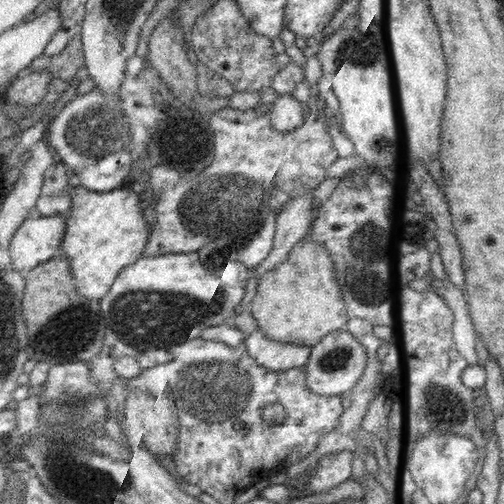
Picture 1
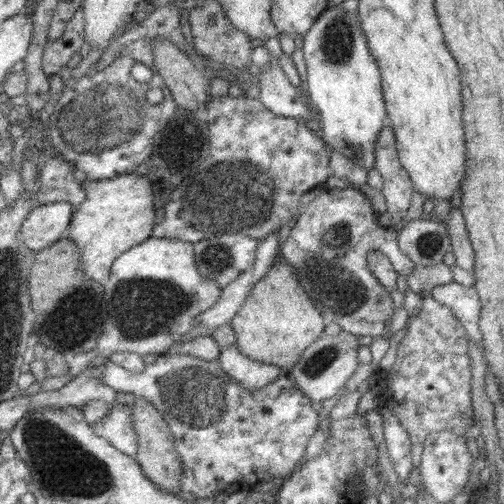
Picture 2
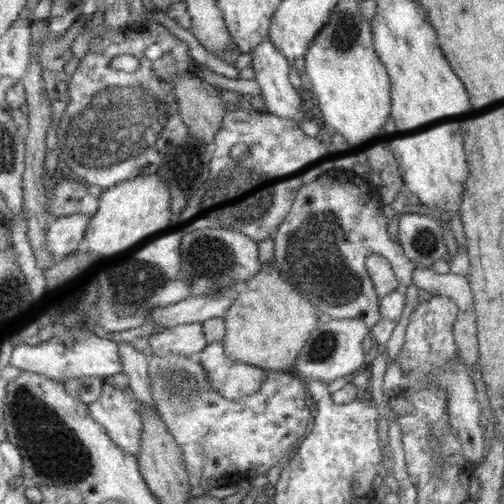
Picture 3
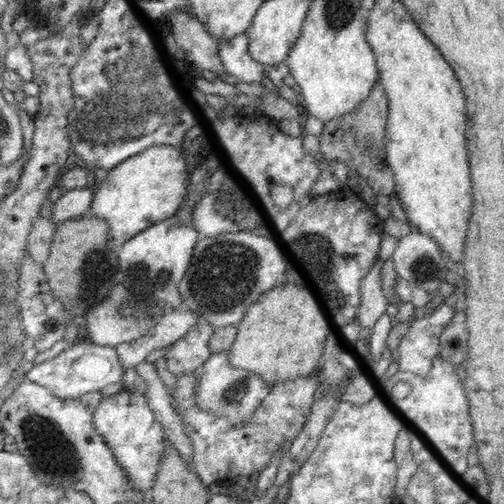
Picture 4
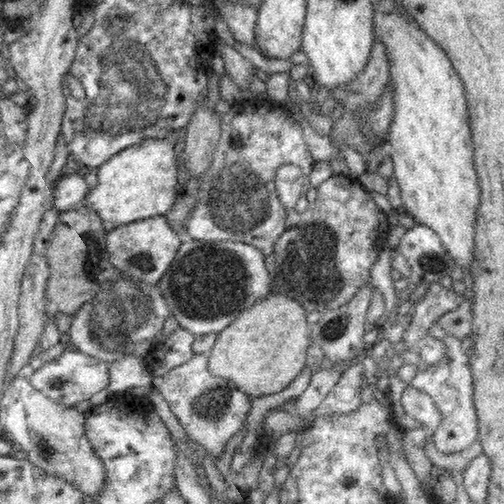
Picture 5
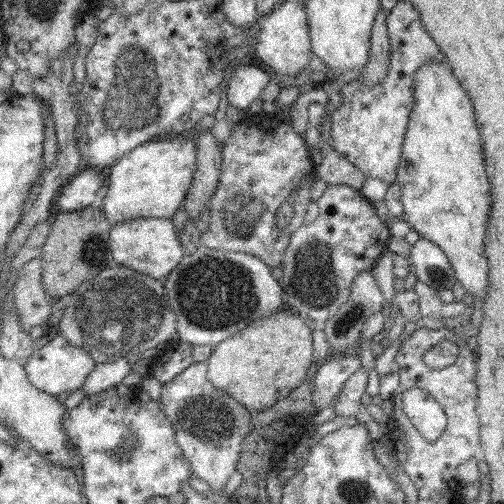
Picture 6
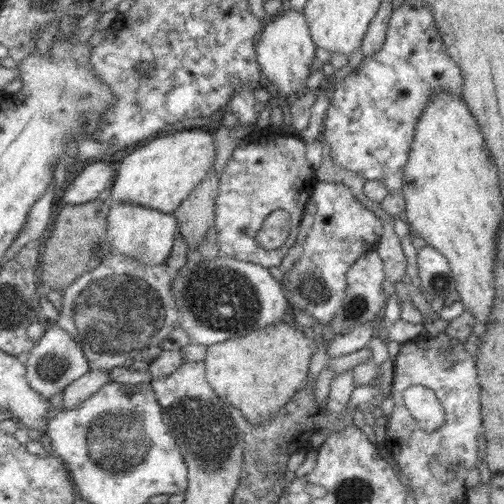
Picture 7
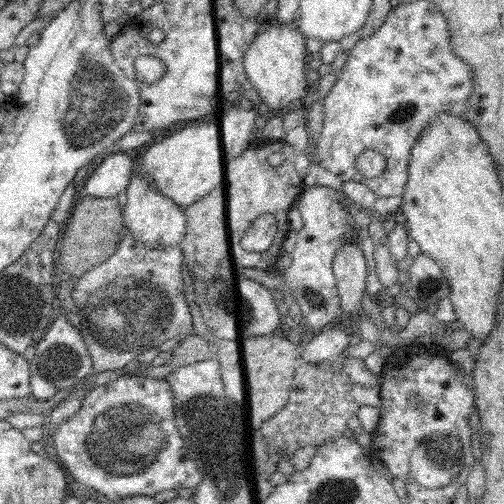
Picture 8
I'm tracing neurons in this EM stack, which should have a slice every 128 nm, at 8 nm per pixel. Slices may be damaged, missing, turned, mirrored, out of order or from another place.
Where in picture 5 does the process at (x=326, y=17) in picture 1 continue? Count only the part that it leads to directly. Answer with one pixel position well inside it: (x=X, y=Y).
(x=280, y=19)

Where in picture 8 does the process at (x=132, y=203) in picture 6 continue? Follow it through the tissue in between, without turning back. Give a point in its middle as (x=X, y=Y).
(x=186, y=167)

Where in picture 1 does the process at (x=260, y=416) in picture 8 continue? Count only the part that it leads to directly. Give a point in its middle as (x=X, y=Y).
(x=297, y=303)

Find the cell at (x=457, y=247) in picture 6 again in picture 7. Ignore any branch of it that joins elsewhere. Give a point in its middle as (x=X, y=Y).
(x=450, y=184)

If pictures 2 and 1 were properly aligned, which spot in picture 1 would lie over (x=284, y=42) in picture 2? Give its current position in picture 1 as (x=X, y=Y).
(x=292, y=50)

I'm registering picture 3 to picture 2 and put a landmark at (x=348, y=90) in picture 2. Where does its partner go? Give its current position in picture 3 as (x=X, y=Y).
(x=355, y=104)

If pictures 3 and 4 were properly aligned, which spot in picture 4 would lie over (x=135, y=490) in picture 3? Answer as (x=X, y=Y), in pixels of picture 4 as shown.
(x=143, y=496)

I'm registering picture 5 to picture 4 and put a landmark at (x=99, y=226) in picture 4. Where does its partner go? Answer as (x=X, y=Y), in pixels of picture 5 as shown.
(x=86, y=225)

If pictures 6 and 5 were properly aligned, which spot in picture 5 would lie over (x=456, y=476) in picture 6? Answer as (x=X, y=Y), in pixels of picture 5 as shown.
(x=452, y=469)

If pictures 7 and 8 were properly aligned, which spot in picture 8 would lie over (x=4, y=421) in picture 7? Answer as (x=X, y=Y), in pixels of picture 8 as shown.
(x=7, y=421)

